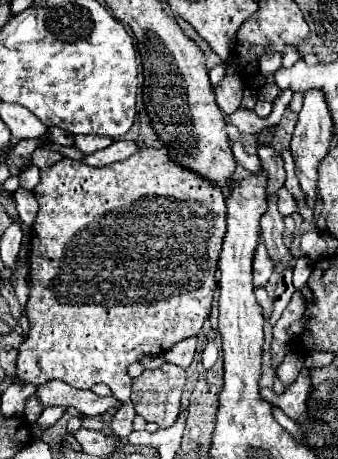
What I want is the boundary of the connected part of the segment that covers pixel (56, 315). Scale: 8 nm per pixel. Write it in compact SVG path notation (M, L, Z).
M139 149L129 159L117 161L105 167L89 167L81 161L73 159L61 159L47 171L41 171L41 183L33 189L35 199L39 203L39 213L35 217L33 229L31 229L31 243L29 243L29 283L31 293L29 301L25 305L25 315L29 319L29 333L23 339L23 345L19 347L17 355L17 381L19 383L33 383L43 385L51 379L61 379L73 387L89 389L95 383L107 383L113 391L117 391L117 399L121 401L121 407L113 415L109 427L113 429L115 437L127 439L127 435L133 431L131 423L135 417L133 403L129 399L131 395L131 377L127 375L127 365L135 363L143 353L159 355L169 351L177 341L187 339L191 335L197 335L203 327L203 321L211 313L211 301L215 295L215 271L217 261L221 253L221 243L225 235L225 217L227 217L227 205L221 189L211 185L209 181L201 179L199 175L175 165L165 149Z

